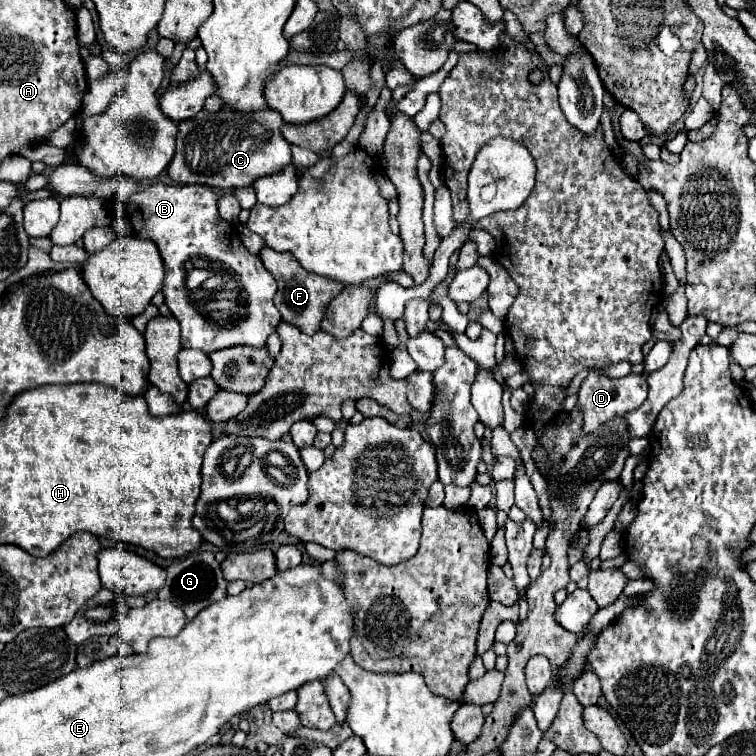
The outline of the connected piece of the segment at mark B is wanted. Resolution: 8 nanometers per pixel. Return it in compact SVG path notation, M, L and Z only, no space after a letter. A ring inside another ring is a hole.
M154 184L138 194L134 194L127 205L127 209L136 209L132 214L132 226L136 230L138 238L146 238L156 242L166 276L164 276L164 296L166 304L172 310L172 314L178 318L182 328L182 348L194 348L204 354L232 348L236 344L248 344L252 348L266 348L266 340L270 334L276 332L276 326L280 324L280 312L276 310L272 298L276 294L276 280L272 274L264 268L264 262L260 256L252 256L238 232L232 232L234 228L228 224L222 224L226 220L218 214L218 196L208 186L200 184ZM182 258L208 258L218 260L226 264L230 270L234 270L240 276L240 288L244 290L244 316L234 314L232 326L220 328L218 324L212 324L212 320L198 312L190 304L190 292L186 290L186 268L182 268Z

